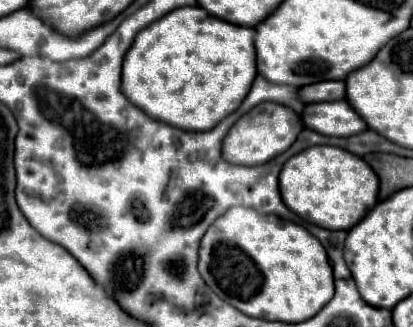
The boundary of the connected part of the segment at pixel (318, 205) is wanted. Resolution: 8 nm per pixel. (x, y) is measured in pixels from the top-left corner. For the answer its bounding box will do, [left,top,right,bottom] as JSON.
[279,146,377,230]

